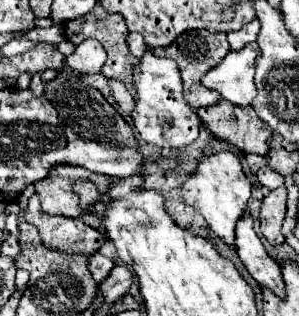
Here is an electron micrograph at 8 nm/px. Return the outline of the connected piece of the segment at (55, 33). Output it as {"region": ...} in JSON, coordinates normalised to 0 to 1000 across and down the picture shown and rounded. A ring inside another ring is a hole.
{"region":[[[184,76],[171,89],[117,89],[117,95],[77,101],[64,114],[90,120],[90,127],[110,127],[110,133],[177,133],[177,139],[197,139],[197,133],[217,127],[211,82],[204,76]]]}

